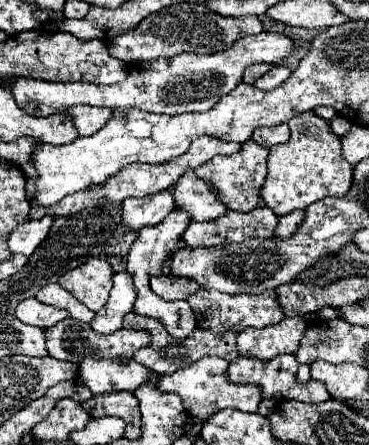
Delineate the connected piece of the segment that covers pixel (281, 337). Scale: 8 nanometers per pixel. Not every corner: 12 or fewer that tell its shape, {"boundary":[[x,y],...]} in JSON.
{"boundary":[[283,318],[237,336],[241,356],[295,354],[307,322]]}

